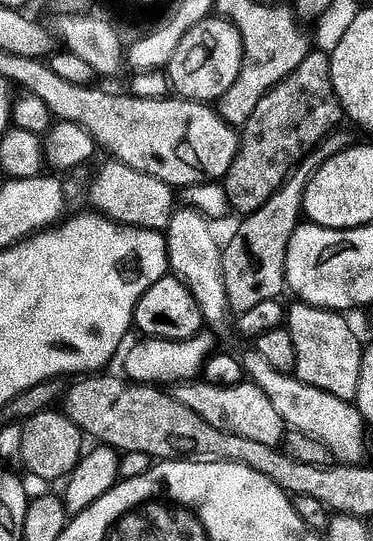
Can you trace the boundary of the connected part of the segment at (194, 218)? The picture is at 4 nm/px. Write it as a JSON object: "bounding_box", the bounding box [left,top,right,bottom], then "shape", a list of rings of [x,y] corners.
{"bounding_box":[166,207,230,325],"shape":[[[183,207],[175,210],[166,230],[168,261],[171,272],[191,290],[205,322],[211,325],[224,325],[228,321],[230,306],[224,281],[224,259],[211,222],[196,209]]]}

